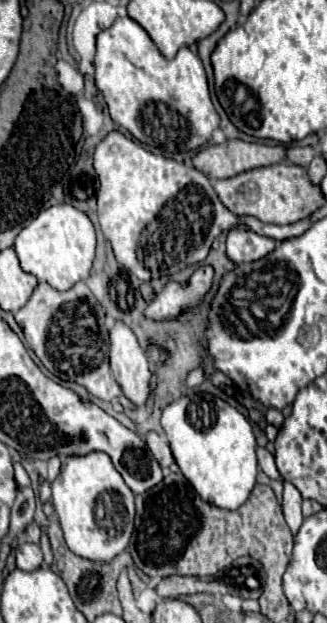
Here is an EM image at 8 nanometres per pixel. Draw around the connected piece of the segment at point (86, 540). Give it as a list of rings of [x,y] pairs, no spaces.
[[[105,452],[67,456],[61,464],[61,480],[51,484],[51,502],[69,550],[87,560],[109,562],[129,544],[135,520],[135,494],[115,470]]]

